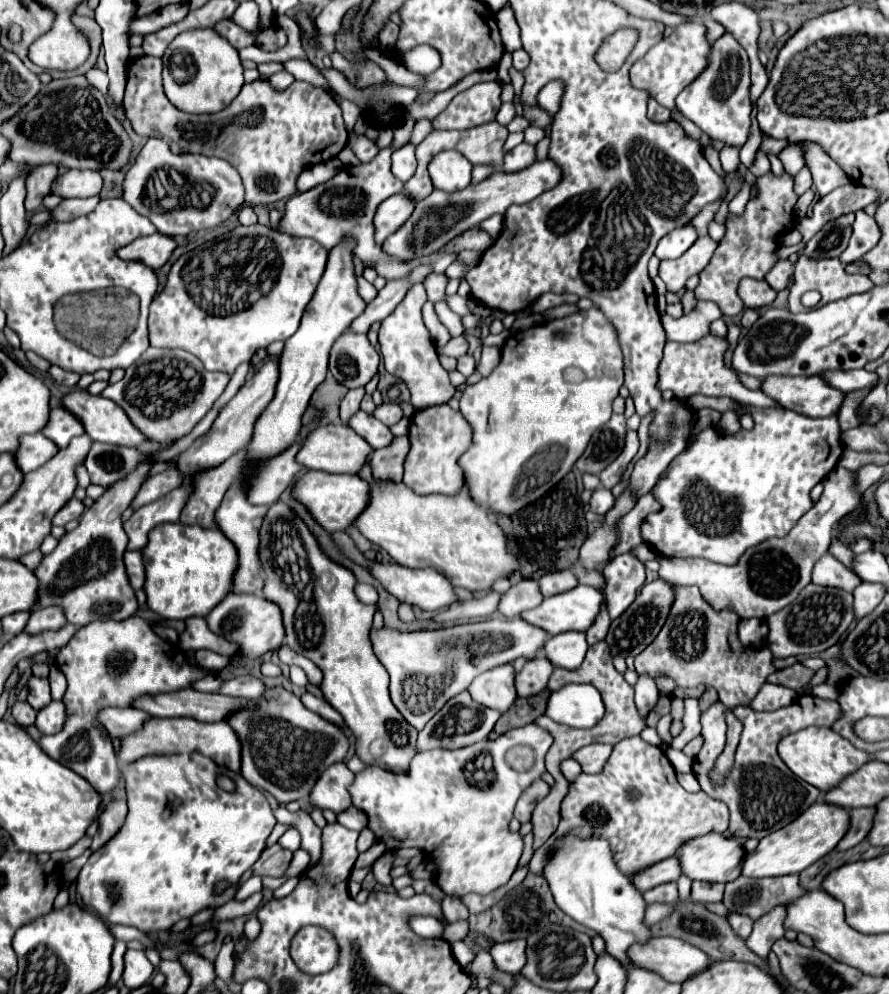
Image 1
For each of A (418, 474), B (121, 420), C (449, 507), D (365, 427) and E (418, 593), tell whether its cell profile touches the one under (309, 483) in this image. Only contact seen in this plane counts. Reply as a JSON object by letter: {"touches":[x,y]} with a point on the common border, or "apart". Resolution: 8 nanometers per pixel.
{"A":"apart","B":"apart","C":{"touches":[368,500]},"D":"apart","E":{"touches":[340,530]}}

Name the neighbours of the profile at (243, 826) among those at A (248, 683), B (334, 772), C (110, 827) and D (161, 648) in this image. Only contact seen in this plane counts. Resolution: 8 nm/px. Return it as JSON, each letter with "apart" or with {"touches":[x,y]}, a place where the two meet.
{"A":"apart","B":"apart","C":{"touches":[118,830]},"D":{"touches":[121,773]}}

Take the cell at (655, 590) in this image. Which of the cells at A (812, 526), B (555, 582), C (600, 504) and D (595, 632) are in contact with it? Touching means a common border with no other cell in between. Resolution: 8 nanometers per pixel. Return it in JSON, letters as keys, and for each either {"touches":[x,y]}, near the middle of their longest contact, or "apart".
{"A":{"touches":[665,580]},"B":"apart","C":"apart","D":{"touches":[608,630]}}

